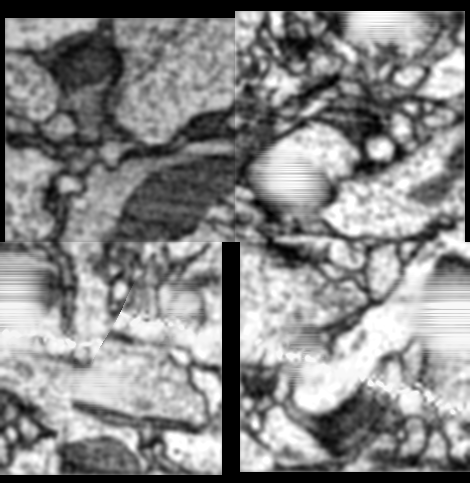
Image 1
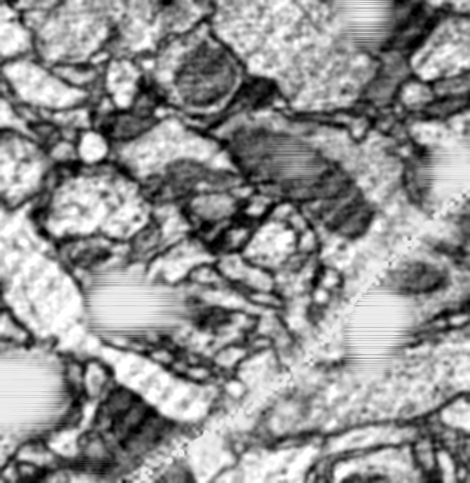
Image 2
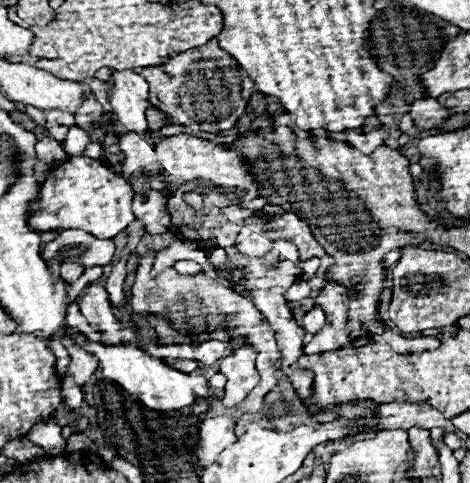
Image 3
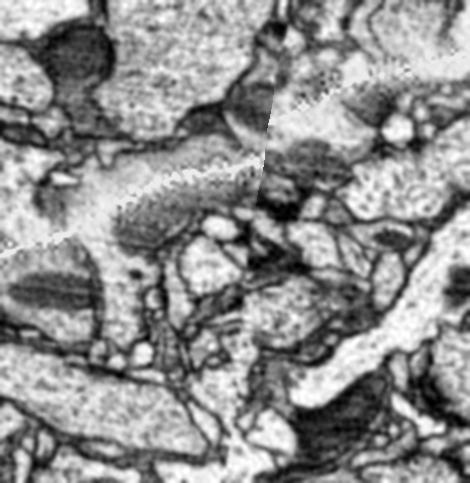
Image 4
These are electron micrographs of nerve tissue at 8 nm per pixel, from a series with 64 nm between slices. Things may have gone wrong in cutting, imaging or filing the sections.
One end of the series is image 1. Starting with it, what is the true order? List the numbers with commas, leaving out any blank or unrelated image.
1, 4, 2, 3

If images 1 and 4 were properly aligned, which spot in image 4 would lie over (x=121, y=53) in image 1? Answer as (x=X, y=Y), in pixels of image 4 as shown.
(x=119, y=44)

